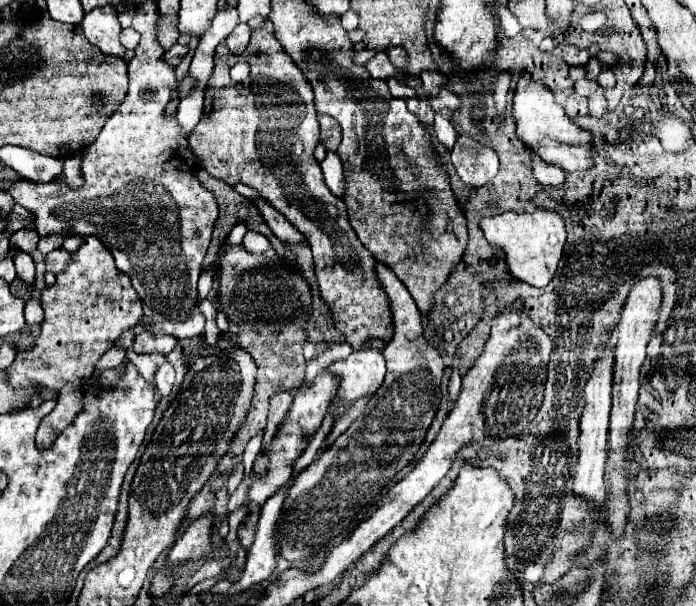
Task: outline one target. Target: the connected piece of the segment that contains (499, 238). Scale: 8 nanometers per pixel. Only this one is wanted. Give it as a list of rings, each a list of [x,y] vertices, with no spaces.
[[[535,208],[533,212],[503,212],[495,216],[485,216],[481,220],[481,230],[491,246],[501,248],[503,262],[509,268],[511,276],[537,288],[547,286],[563,254],[567,236],[565,222],[555,210]]]

